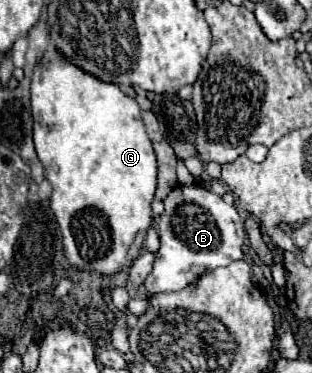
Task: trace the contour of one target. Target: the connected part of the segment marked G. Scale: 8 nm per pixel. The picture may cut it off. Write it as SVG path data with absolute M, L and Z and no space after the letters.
M55 53L55 57L51 59L51 63L45 67L43 63L35 65L33 71L33 79L31 79L31 113L33 113L33 141L35 141L35 149L39 155L39 161L45 167L45 177L51 181L53 185L53 195L51 195L51 209L57 217L61 235L63 235L63 245L65 245L65 255L69 259L69 263L77 269L89 269L101 275L115 275L121 269L127 269L131 265L131 261L139 255L141 247L143 247L143 239L147 235L147 229L153 223L153 211L151 211L151 201L155 195L157 187L157 161L156 155L149 141L147 133L145 133L145 125L141 119L141 109L139 103L135 99L131 99L129 95L125 95L119 85L115 83L105 83L101 79L97 79L95 75L83 71L79 65L75 65L71 59L67 59L61 53Z

